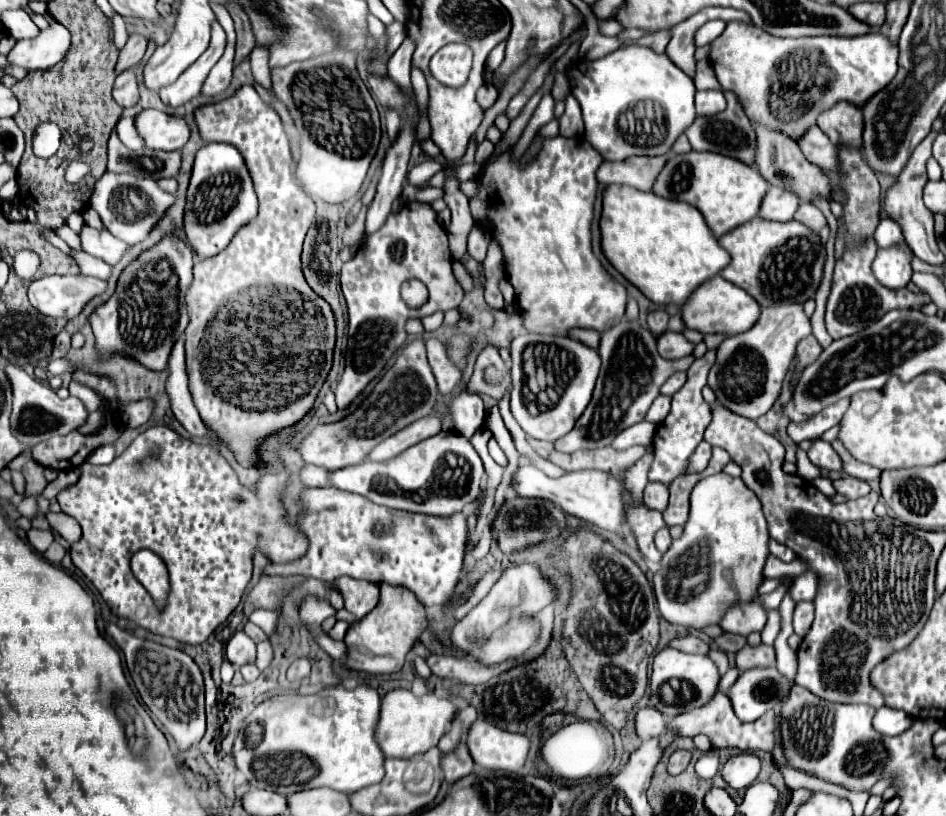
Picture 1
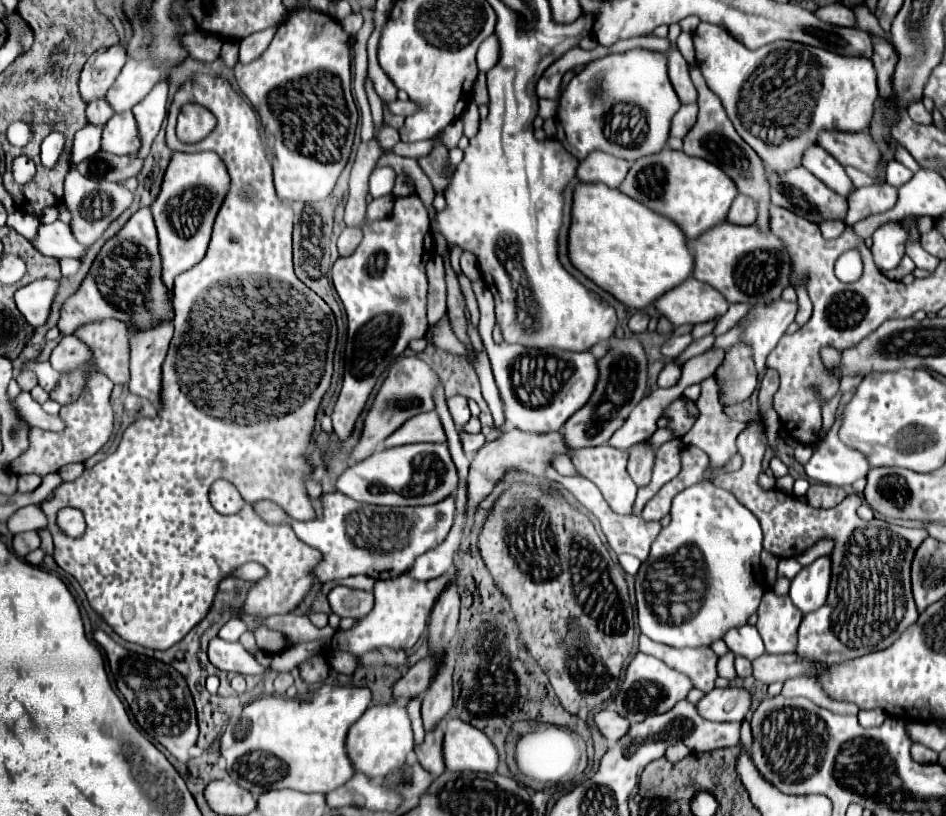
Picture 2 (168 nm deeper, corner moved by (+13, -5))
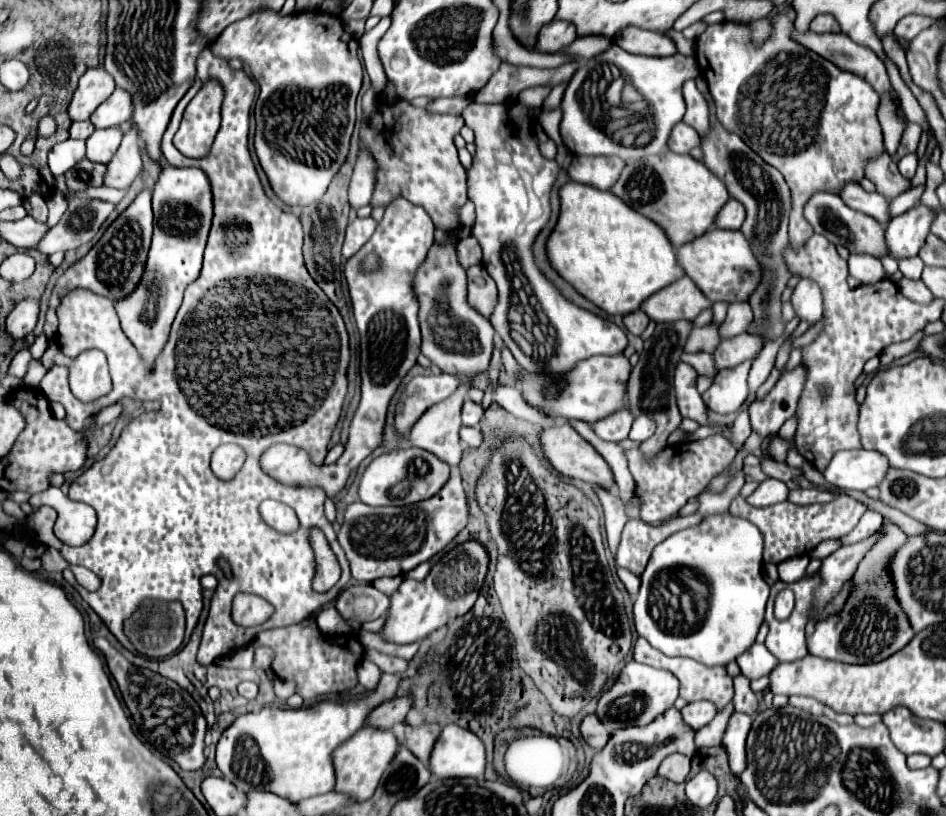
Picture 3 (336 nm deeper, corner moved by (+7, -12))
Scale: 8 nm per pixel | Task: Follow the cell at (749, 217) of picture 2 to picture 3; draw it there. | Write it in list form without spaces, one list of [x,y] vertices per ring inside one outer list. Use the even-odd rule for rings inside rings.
[[[730,198],[728,204],[724,204],[724,210],[720,210],[720,216],[716,216],[716,226],[714,228],[728,228],[728,230],[740,230],[742,222],[746,218],[744,206]]]

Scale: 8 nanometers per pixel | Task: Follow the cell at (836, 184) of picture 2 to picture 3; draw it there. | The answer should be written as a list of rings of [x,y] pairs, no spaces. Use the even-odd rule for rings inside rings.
[[[858,182],[846,184],[840,198],[844,200],[846,206],[850,206],[852,210],[858,210],[862,214],[868,214],[872,218],[876,218],[880,224],[888,224],[890,216],[888,216],[888,208],[886,208],[886,198],[880,196],[878,192],[866,192]]]

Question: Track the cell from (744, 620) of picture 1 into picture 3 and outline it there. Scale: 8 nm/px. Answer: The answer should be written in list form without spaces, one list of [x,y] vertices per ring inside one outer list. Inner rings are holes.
[[[752,644],[744,654],[740,654],[736,658],[742,674],[748,680],[756,680],[762,676],[768,676],[772,672],[772,668],[776,668],[776,656],[772,652],[768,652],[768,648],[764,644]]]

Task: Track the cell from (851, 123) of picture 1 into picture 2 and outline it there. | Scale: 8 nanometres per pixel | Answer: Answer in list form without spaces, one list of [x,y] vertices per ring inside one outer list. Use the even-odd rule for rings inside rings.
[[[822,131],[818,135],[818,145],[826,149],[840,165],[856,167],[866,175],[876,175],[880,161],[880,147],[872,141],[868,133],[844,133],[844,131]]]

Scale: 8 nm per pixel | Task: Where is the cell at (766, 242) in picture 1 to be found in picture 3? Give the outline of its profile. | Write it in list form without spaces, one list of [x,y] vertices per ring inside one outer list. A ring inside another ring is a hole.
[[[712,228],[704,232],[704,236],[676,248],[676,258],[680,260],[684,272],[692,278],[692,282],[710,302],[748,300],[760,280],[760,266],[752,256],[744,234],[738,230],[734,232]]]

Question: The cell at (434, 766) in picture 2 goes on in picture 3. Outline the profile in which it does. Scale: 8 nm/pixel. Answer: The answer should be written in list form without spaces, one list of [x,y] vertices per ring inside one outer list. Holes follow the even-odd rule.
[[[428,722],[422,724],[422,726],[406,724],[406,728],[404,728],[404,744],[414,756],[418,756],[418,760],[422,764],[428,764],[432,746],[434,746],[440,730],[442,728],[438,724],[428,724]]]

